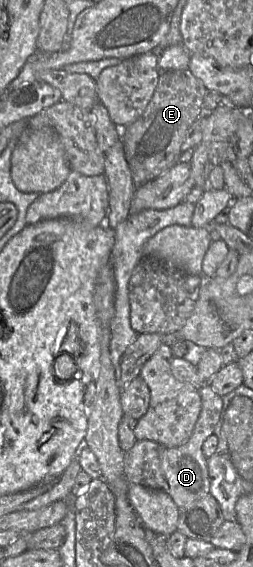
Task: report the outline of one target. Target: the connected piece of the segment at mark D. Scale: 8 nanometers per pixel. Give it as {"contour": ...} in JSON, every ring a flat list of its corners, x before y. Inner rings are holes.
{"contour":[[203,383,199,394,202,401,201,412,193,433,185,444,167,448,155,441,137,440,124,457,124,473,129,484,138,484,166,492,180,510,210,493,207,458,202,452,202,446,204,441,214,433,221,414,223,400,208,383]]}

